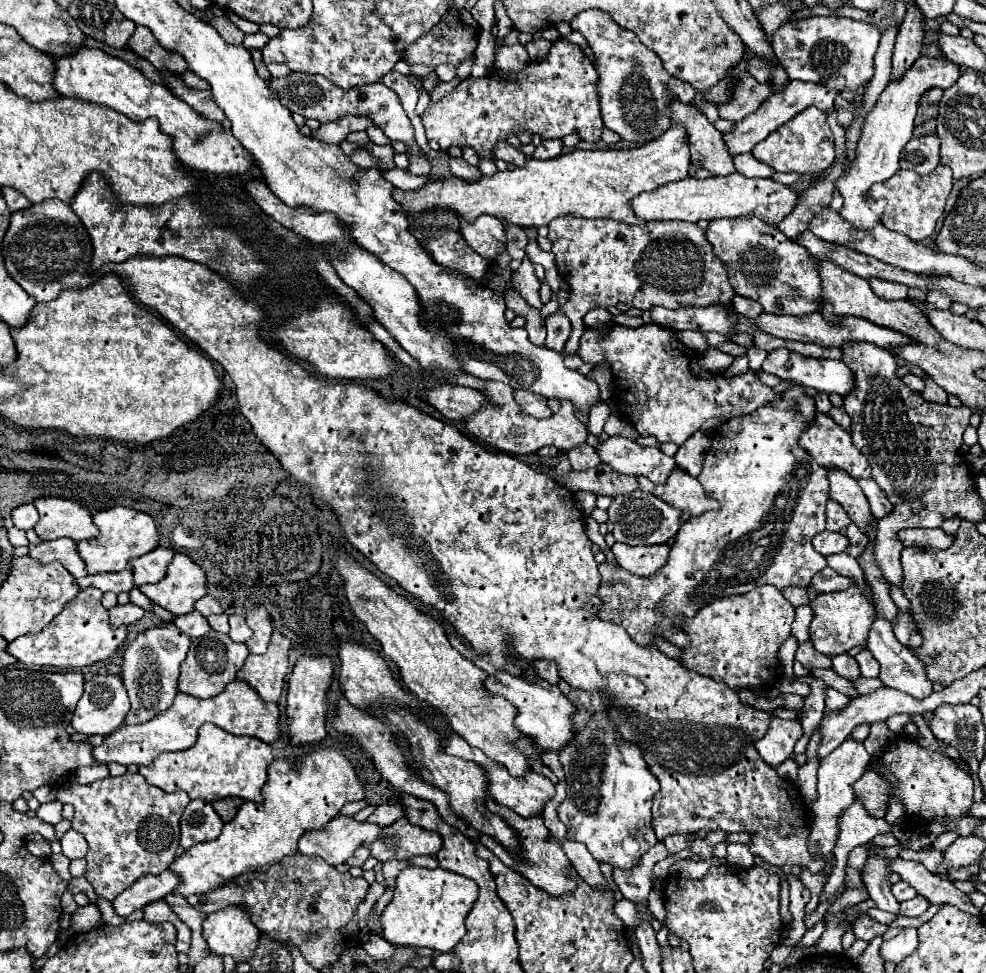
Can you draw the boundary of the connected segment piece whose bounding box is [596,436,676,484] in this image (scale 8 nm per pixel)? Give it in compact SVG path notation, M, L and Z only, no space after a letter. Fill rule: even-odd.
M610 436L600 442L596 454L600 456L600 462L608 464L612 470L630 476L646 476L654 484L664 484L670 470L676 466L674 458L662 454L660 448L644 448L622 436Z

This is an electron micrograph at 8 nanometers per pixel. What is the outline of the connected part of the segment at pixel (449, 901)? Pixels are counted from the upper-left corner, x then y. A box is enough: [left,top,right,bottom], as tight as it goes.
[382,866,476,952]

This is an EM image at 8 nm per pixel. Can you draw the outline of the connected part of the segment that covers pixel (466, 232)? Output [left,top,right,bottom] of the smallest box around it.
[460,216,506,260]

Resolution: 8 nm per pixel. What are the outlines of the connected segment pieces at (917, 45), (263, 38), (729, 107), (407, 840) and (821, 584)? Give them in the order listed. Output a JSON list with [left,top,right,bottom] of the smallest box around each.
[[892,6,924,78],[243,32,269,50],[718,72,772,122],[368,818,442,862],[812,566,854,592]]

